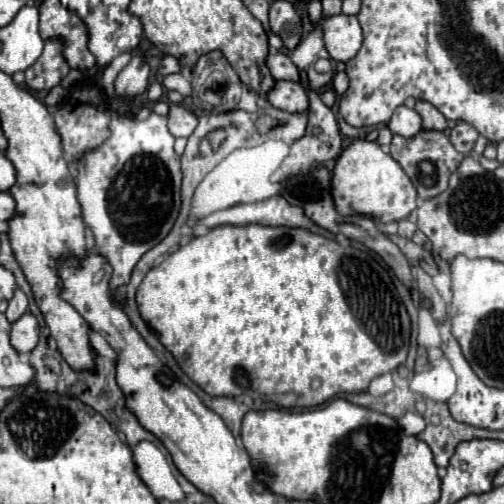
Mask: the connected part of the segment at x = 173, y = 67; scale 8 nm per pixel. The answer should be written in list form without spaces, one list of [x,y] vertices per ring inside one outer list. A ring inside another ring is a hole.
[[[166,55],[162,61],[160,61],[160,75],[170,75],[170,73],[178,73],[180,71],[180,63],[178,63],[178,59],[174,59],[174,57],[170,57],[170,55]]]

